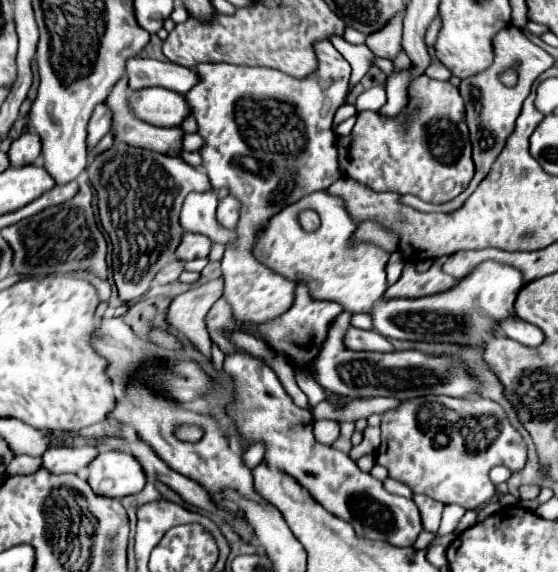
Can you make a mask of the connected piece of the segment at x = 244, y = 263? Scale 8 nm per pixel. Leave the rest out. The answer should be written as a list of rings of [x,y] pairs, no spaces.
[[[322,41],[320,45],[316,45],[316,51],[318,51],[318,71],[312,73],[310,77],[306,79],[292,79],[290,75],[278,71],[278,69],[272,69],[272,67],[248,67],[248,65],[228,65],[228,63],[200,63],[194,71],[198,73],[198,83],[194,85],[194,89],[188,91],[186,97],[186,103],[192,111],[192,115],[196,117],[196,123],[198,123],[198,135],[204,139],[204,145],[200,147],[200,157],[202,157],[202,169],[206,171],[208,179],[210,179],[210,185],[212,187],[228,187],[230,195],[236,197],[240,201],[240,219],[238,219],[238,225],[236,225],[236,239],[232,243],[226,245],[224,249],[224,257],[222,257],[222,277],[224,277],[224,297],[228,299],[228,303],[232,305],[232,311],[234,315],[240,319],[240,321],[252,321],[252,323],[264,323],[264,321],[270,321],[278,315],[282,315],[294,301],[294,287],[296,283],[292,283],[290,279],[274,273],[272,269],[268,269],[266,265],[262,265],[256,257],[254,257],[254,245],[256,245],[256,237],[266,229],[268,221],[280,213],[284,207],[296,203],[300,197],[304,195],[310,195],[314,191],[322,191],[322,189],[328,189],[328,185],[332,185],[332,181],[338,181],[340,179],[340,171],[338,171],[338,151],[336,151],[336,135],[332,131],[332,117],[336,113],[336,109],[340,109],[348,95],[350,95],[350,63],[342,57],[342,53],[330,43],[330,41]]]

